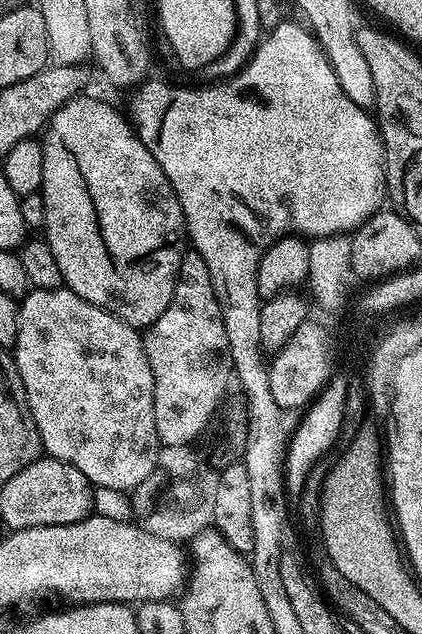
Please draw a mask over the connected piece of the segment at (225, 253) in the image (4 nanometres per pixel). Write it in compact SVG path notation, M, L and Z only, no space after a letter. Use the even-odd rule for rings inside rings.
M289 21L279 23L259 42L258 49L254 52L249 63L237 75L231 75L228 79L209 85L193 85L194 87L169 87L166 83L143 82L133 92L133 95L135 94L134 100L130 103L131 112L129 111L136 124L140 141L150 150L152 157L156 157L156 165L160 165L160 169L164 169L164 177L168 177L168 181L180 201L180 209L184 213L184 221L186 222L189 246L196 253L200 253L200 257L204 257L204 265L208 269L208 277L212 277L212 289L216 293L216 301L220 305L220 313L224 317L224 333L228 333L232 371L237 381L239 379L242 382L240 391L241 394L245 395L248 405L248 437L244 440L246 452L240 455L240 459L248 469L248 482L250 482L250 492L252 493L252 537L254 538L254 544L248 552L248 558L252 577L256 577L256 589L260 589L260 597L274 597L274 593L282 593L284 589L284 580L280 577L280 557L284 550L282 530L286 527L286 499L288 500L284 470L288 446L288 427L286 431L286 423L282 420L284 409L280 405L276 405L276 401L272 397L272 385L270 384L270 372L267 364L264 361L262 363L260 359L260 355L262 356L261 309L258 286L256 285L260 257L277 239L285 239L288 235L323 239L326 235L344 235L353 232L369 215L374 214L383 206L382 198L385 200L388 195L386 152L382 149L382 137L378 134L377 122L372 118L371 112L367 108L358 107L345 95L325 52L319 47L318 40L301 22L299 23L289 23Z

